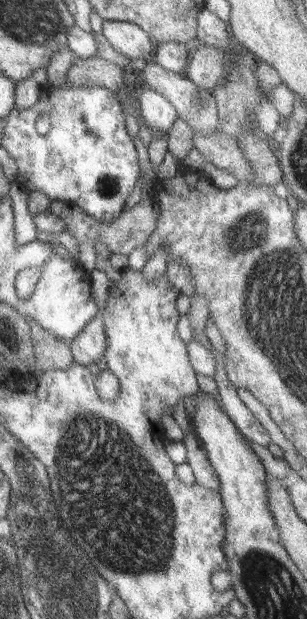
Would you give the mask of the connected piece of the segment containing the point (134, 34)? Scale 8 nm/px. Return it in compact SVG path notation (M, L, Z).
M105 20L102 24L103 35L117 53L138 60L151 60L154 55L155 41L138 25Z

